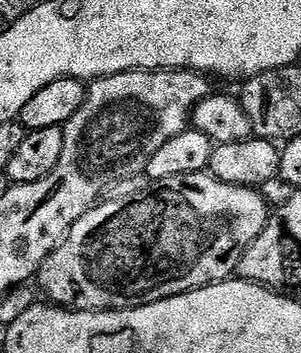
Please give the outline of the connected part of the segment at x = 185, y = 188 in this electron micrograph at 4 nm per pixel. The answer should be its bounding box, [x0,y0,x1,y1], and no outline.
[38,171,270,313]

